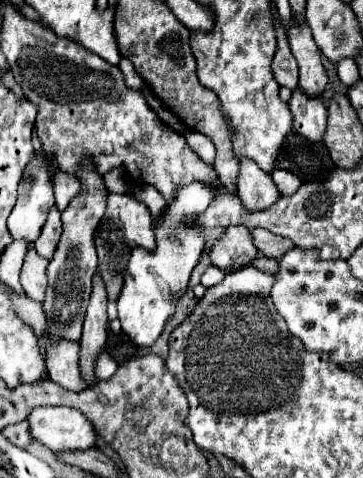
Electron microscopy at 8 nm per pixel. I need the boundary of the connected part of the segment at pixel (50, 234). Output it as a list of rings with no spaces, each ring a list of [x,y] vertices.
[[[54,205],[50,211],[48,211],[48,219],[40,231],[40,237],[34,241],[34,249],[38,251],[38,255],[46,257],[46,259],[52,259],[54,251],[56,251],[56,243],[60,239],[60,211],[58,207]]]

